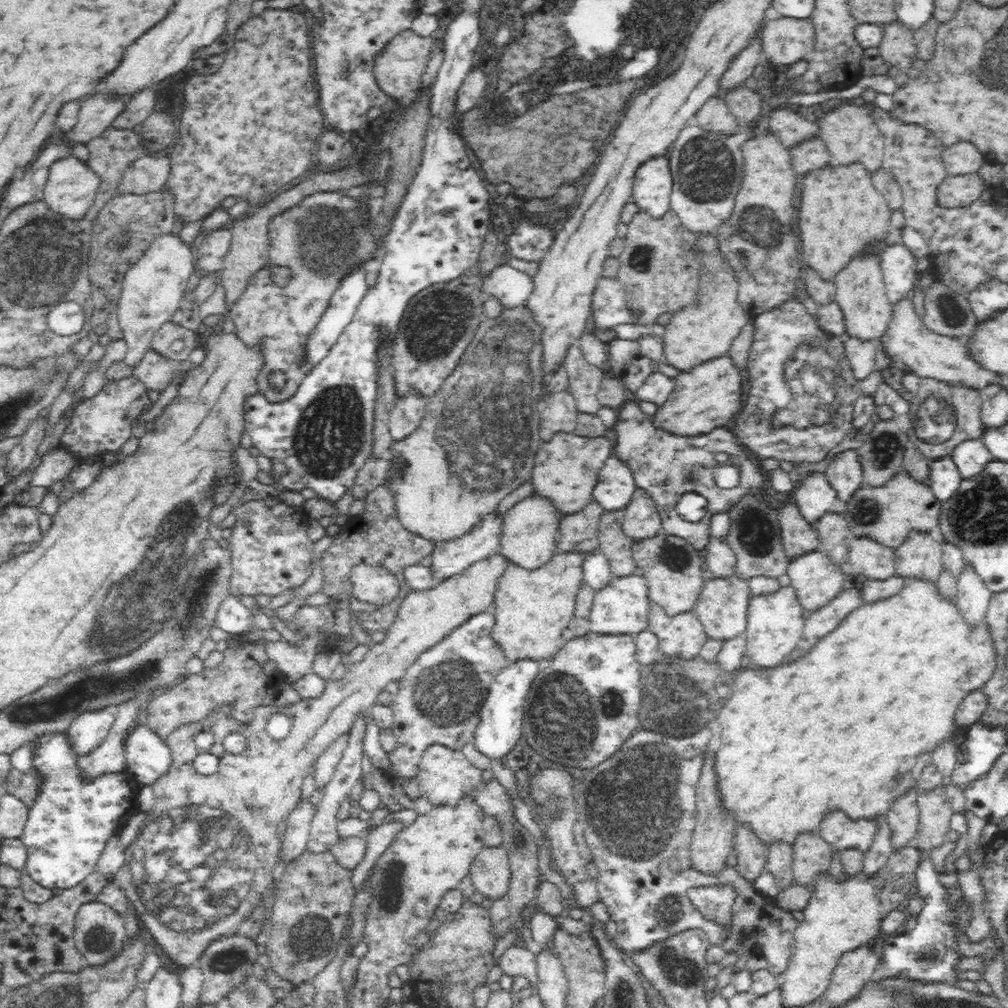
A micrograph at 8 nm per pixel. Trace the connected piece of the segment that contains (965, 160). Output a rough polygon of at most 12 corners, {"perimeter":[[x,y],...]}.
{"perimeter":[[976,142],[945,144],[948,174],[977,171],[985,153]]}

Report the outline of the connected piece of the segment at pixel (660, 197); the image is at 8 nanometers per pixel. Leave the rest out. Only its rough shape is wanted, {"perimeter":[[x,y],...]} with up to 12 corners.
{"perimeter":[[667,155],[637,170],[632,200],[662,219],[671,211]]}

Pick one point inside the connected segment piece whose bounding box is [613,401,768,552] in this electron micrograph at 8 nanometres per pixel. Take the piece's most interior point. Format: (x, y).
(666, 465)

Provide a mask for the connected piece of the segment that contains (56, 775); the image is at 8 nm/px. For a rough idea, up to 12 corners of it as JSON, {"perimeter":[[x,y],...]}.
{"perimeter":[[70,731],[31,743],[25,870],[50,888],[97,869],[140,811],[132,769],[86,776]]}

